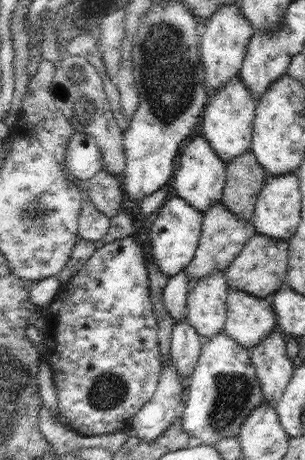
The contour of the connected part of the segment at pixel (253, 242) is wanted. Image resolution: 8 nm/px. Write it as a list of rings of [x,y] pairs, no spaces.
[[[255,233],[225,270],[229,289],[249,292],[249,294],[261,298],[275,294],[287,279],[288,255],[289,244],[287,240]]]

